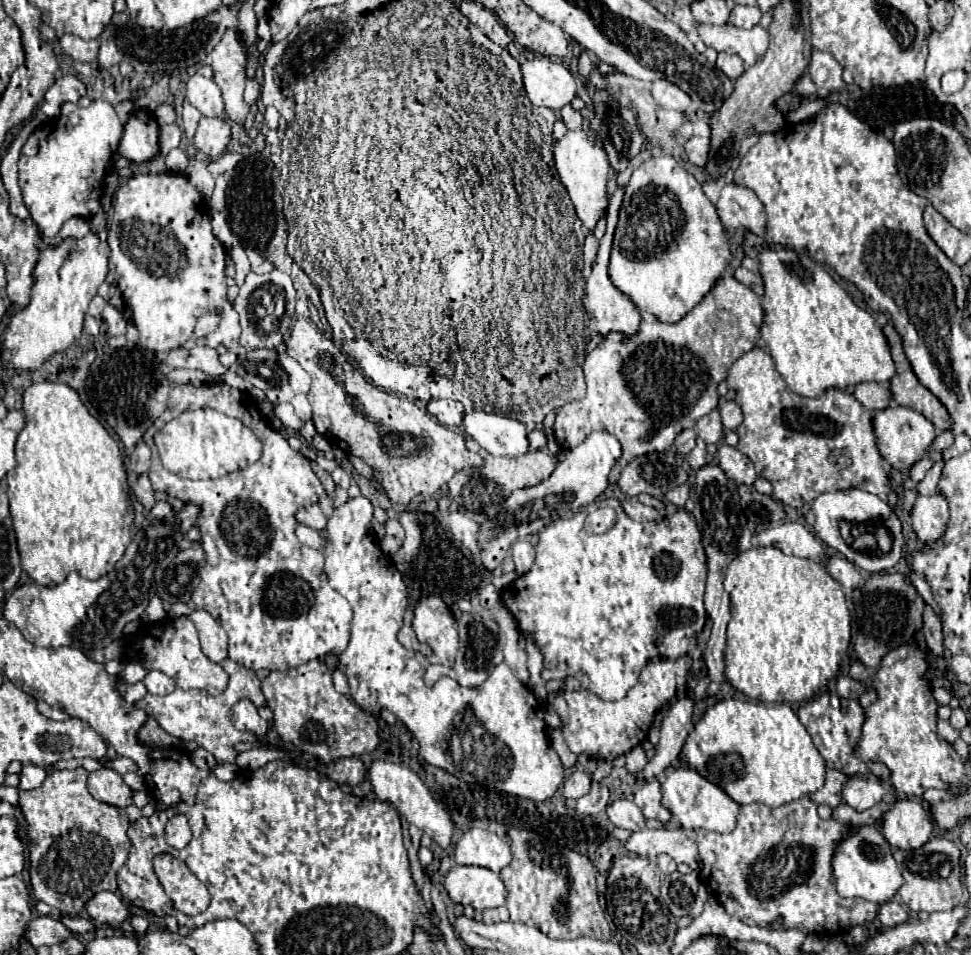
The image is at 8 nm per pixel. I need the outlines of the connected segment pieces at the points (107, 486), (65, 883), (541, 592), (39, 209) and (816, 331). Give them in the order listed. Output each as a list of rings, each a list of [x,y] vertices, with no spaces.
[[[41,381],[27,387],[23,393],[23,413],[27,425],[19,433],[15,445],[17,467],[7,473],[7,495],[21,569],[43,587],[53,587],[65,581],[65,571],[67,575],[77,571],[85,579],[99,579],[113,571],[113,565],[123,557],[131,541],[129,525],[133,523],[133,505],[117,441],[95,417],[89,415],[79,395],[63,383]]]
[[[85,769],[49,773],[39,789],[19,791],[19,805],[29,823],[29,873],[39,901],[73,917],[85,913],[89,897],[101,891],[117,891],[115,877],[129,855],[129,819],[125,811],[91,797]]]
[[[605,499],[601,501],[603,505],[611,505],[617,511],[619,521],[615,523],[615,527],[603,535],[591,535],[583,529],[583,521],[585,521],[585,511],[577,513],[571,519],[559,519],[553,525],[547,525],[543,531],[539,531],[539,543],[537,543],[537,555],[535,555],[535,563],[531,567],[531,571],[523,577],[519,577],[517,581],[513,581],[509,587],[505,587],[501,591],[501,599],[505,603],[507,609],[511,609],[513,617],[519,623],[521,631],[527,631],[529,635],[535,637],[537,645],[543,649],[545,655],[545,667],[553,669],[559,663],[567,663],[567,673],[575,679],[579,679],[579,683],[583,685],[583,689],[595,693],[597,697],[601,697],[603,701],[617,701],[623,699],[625,693],[637,683],[637,675],[641,673],[641,669],[645,667],[645,663],[653,657],[669,657],[669,659],[677,659],[683,657],[689,651],[689,645],[695,641],[695,637],[703,631],[707,613],[703,609],[703,593],[705,593],[705,577],[707,577],[707,557],[705,557],[705,549],[701,545],[701,533],[697,529],[695,519],[691,517],[691,513],[687,513],[685,509],[677,509],[675,513],[667,515],[661,523],[637,523],[631,517],[625,515],[621,503],[617,499]]]
[[[97,99],[85,109],[65,103],[57,125],[43,127],[27,139],[19,159],[19,179],[23,201],[43,235],[57,235],[61,225],[71,217],[81,217],[81,213],[95,217],[101,211],[97,183],[103,183],[121,133],[123,125],[113,105]]]
[[[769,249],[759,253],[759,271],[765,281],[761,339],[769,347],[777,373],[785,379],[791,391],[801,397],[819,397],[825,389],[845,389],[867,381],[889,383],[895,377],[897,367],[893,365],[889,343],[885,341],[881,327],[871,313],[853,303],[847,291],[843,291],[819,263],[805,261],[791,249]]]

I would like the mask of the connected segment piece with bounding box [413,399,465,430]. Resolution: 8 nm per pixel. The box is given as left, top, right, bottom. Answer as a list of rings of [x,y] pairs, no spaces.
[[[441,399],[441,401],[429,401],[429,403],[423,403],[423,401],[413,401],[413,403],[417,403],[423,411],[429,411],[431,417],[433,417],[437,423],[447,425],[445,427],[449,427],[449,429],[455,430],[452,427],[461,427],[461,417],[465,417],[465,407],[463,407],[459,401]]]

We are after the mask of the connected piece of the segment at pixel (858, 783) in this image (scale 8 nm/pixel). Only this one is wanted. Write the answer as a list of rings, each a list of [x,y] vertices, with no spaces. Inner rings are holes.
[[[851,777],[843,787],[843,801],[855,811],[871,809],[887,795],[887,787],[879,779]]]

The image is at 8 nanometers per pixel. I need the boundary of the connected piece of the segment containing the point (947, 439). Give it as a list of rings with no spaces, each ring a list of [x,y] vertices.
[[[945,431],[941,435],[937,435],[937,439],[933,441],[931,445],[931,451],[937,451],[937,453],[943,453],[945,449],[949,449],[953,445],[953,433],[951,431]]]

